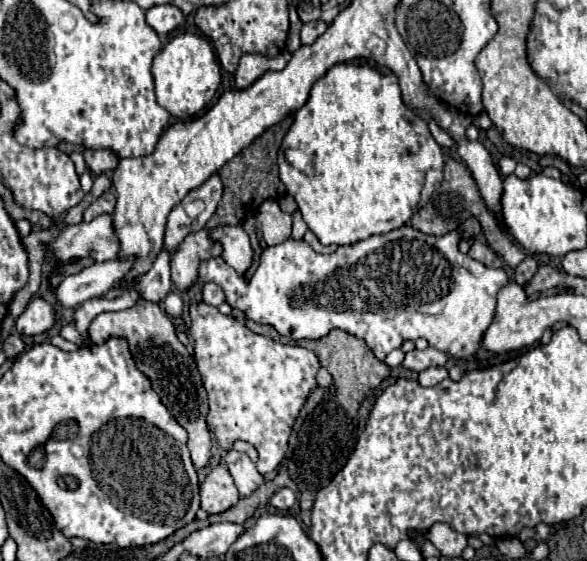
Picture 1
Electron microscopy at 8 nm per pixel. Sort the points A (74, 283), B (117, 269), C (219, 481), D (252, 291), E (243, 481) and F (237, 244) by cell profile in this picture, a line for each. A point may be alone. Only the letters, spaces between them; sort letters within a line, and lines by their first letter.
A B
C
D
E
F

